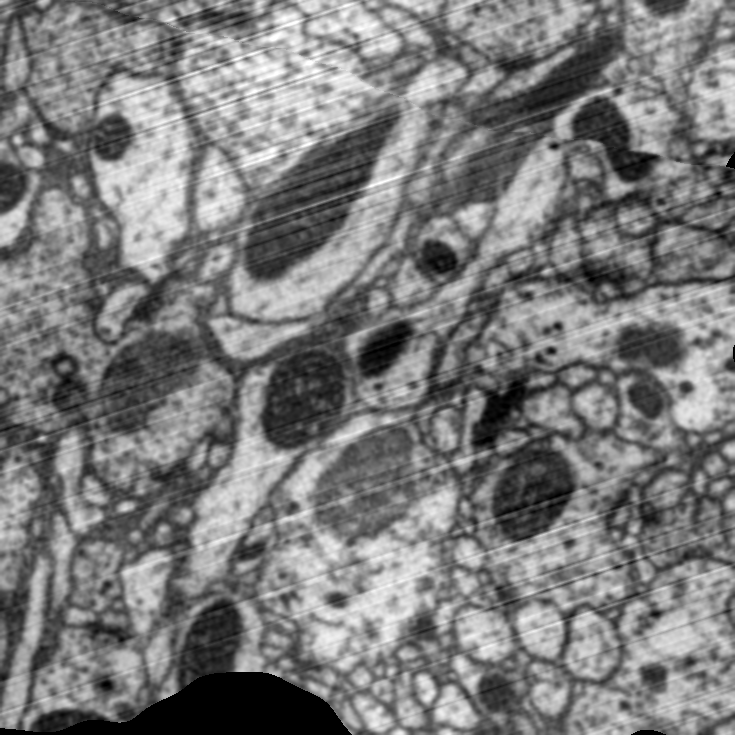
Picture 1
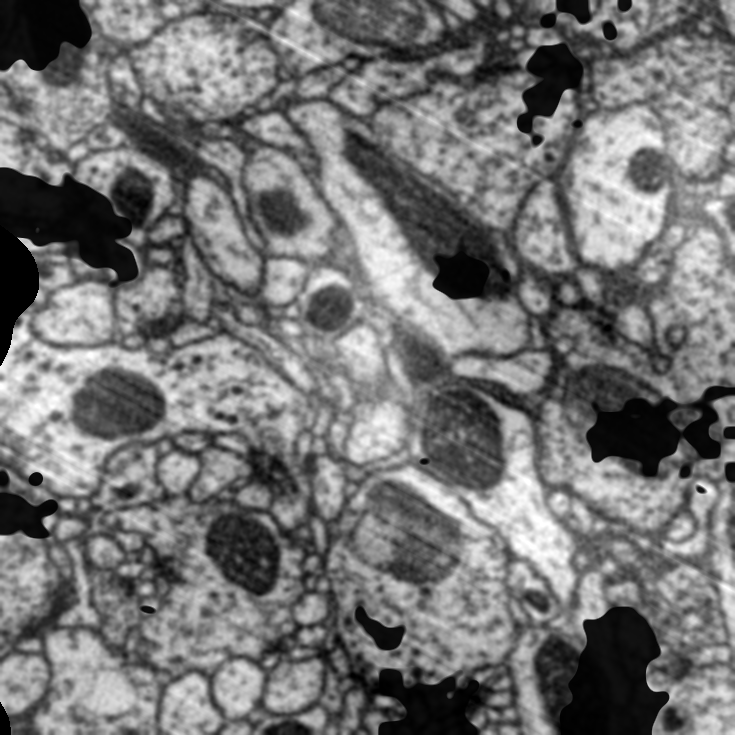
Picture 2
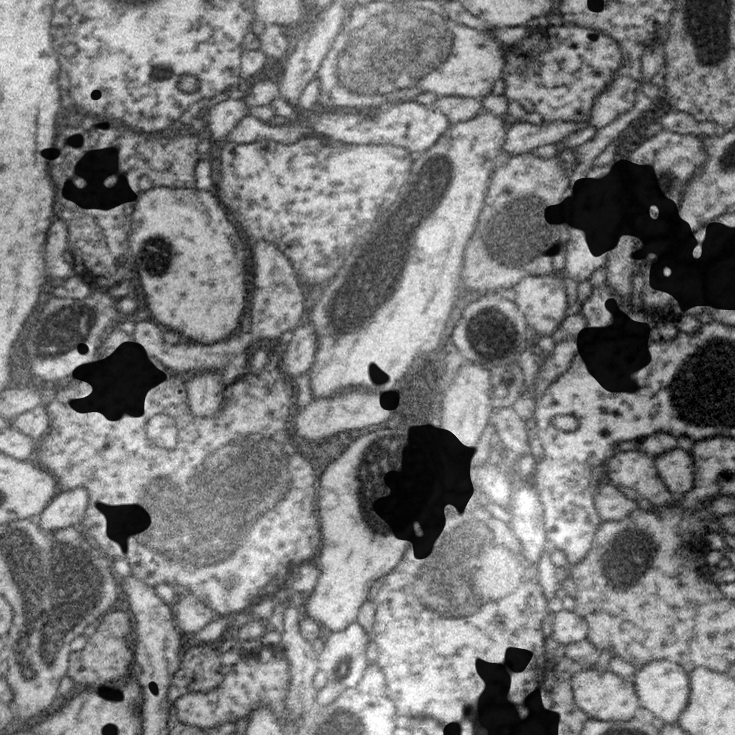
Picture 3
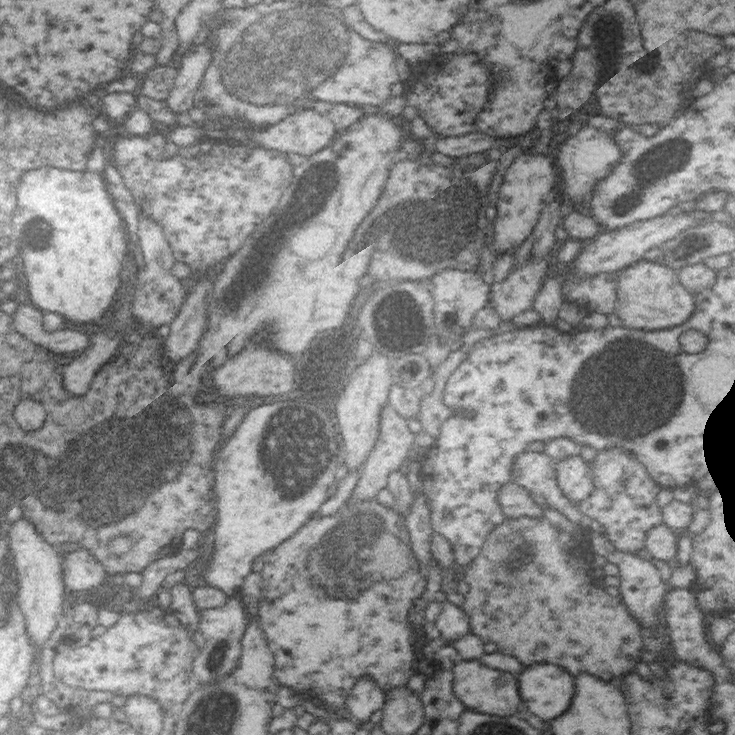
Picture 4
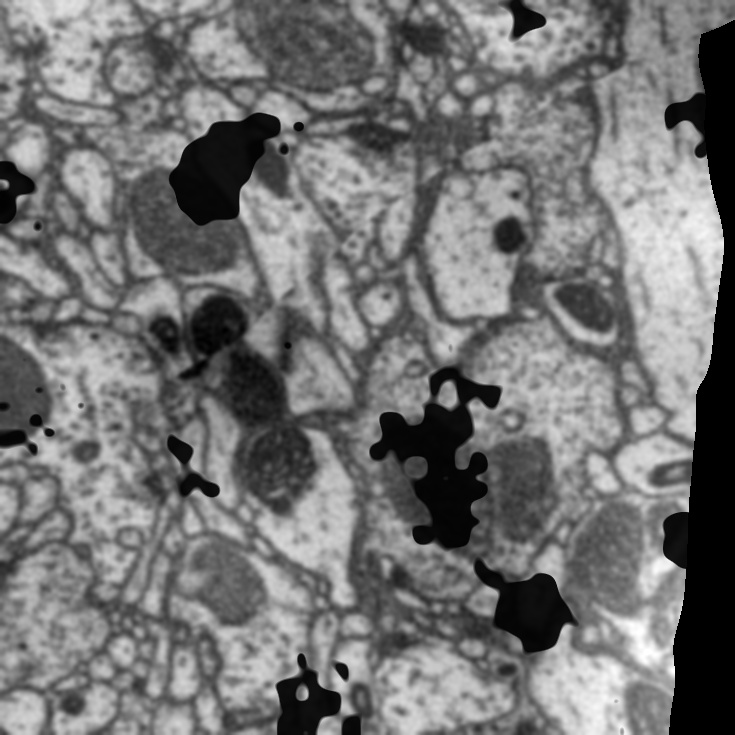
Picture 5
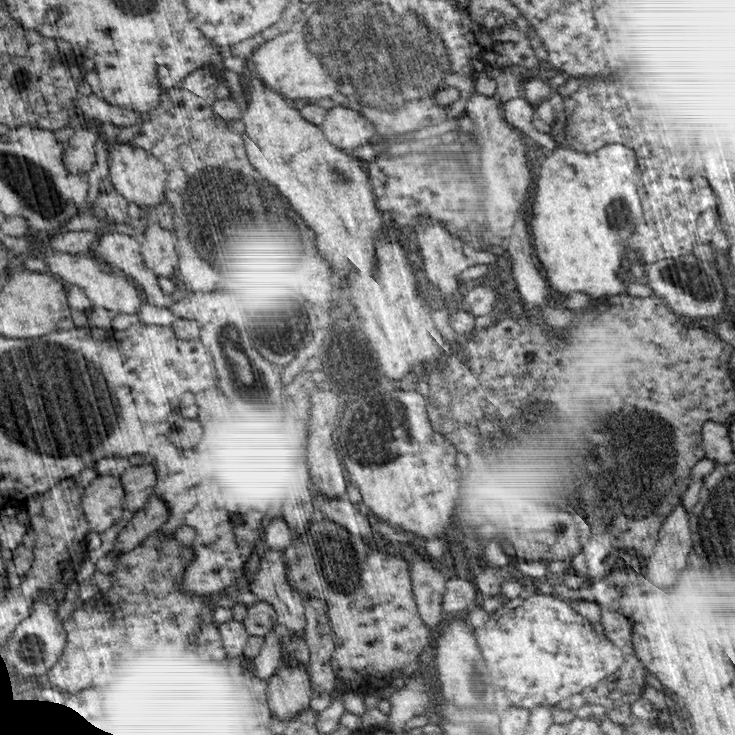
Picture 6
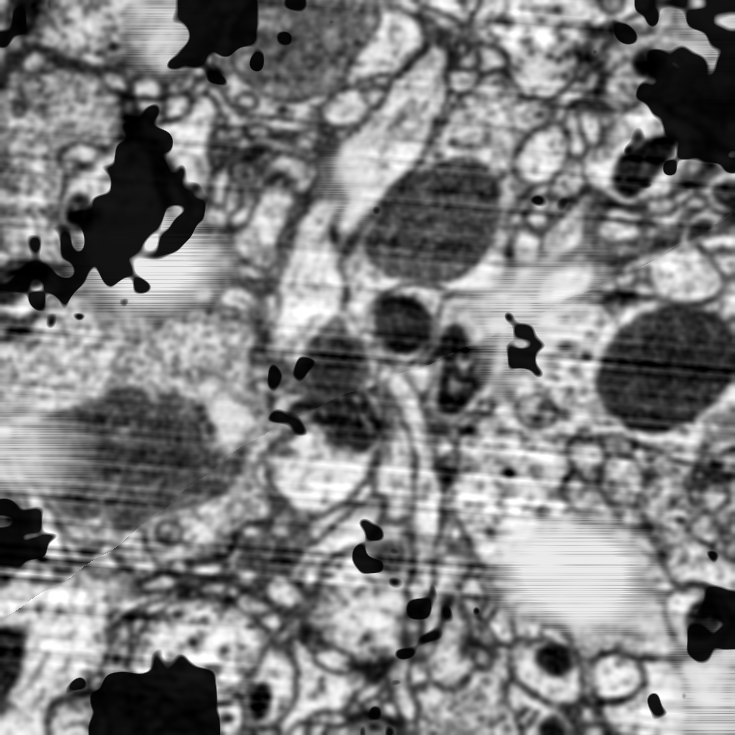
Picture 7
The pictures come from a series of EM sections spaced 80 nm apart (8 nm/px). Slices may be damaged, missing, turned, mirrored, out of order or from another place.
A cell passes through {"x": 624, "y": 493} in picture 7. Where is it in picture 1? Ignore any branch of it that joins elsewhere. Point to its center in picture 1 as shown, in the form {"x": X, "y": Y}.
{"x": 597, "y": 407}

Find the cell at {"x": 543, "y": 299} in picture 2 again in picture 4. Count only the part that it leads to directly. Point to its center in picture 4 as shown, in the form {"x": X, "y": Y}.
{"x": 188, "y": 329}

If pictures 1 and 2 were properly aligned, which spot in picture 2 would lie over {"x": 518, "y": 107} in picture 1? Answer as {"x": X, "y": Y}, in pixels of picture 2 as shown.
{"x": 210, "y": 171}

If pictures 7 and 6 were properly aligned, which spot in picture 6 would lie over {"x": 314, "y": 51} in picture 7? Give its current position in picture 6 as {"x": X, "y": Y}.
{"x": 373, "y": 67}

